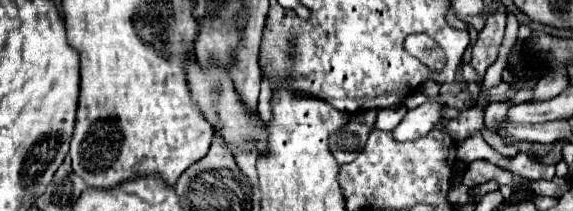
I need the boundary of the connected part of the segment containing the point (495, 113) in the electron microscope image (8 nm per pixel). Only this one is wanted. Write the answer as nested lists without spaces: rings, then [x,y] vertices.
[[[490,103],[484,111],[484,123],[486,127],[490,127],[492,133],[498,133],[498,127],[502,123],[502,119],[506,117],[506,111],[508,111],[510,103]]]

